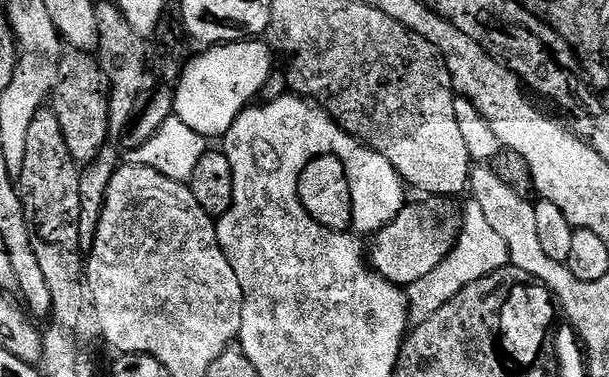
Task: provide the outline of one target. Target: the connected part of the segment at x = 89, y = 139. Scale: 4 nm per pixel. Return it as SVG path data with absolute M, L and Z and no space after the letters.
M66 50L63 54L61 65L58 69L58 80L55 90L51 94L51 110L61 124L61 131L65 136L65 145L75 161L86 165L99 155L100 149L108 144L110 127L108 125L108 100L106 97L105 80L99 67L98 58L87 51Z

